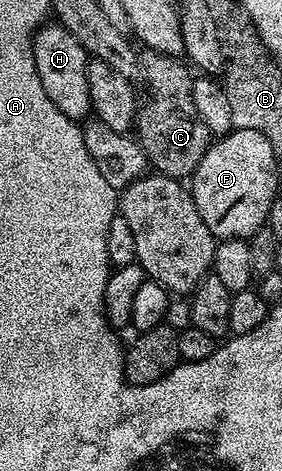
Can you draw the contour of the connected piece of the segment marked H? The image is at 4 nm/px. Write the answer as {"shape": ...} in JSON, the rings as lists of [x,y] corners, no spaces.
{"shape":[[[47,22],[34,36],[34,61],[40,86],[44,86],[44,94],[52,98],[56,110],[60,110],[60,114],[68,114],[68,118],[73,120],[85,121],[92,112],[86,69],[88,49],[80,46],[80,42],[76,42],[76,38],[72,38],[72,34],[68,34],[68,30],[61,24]]]}

